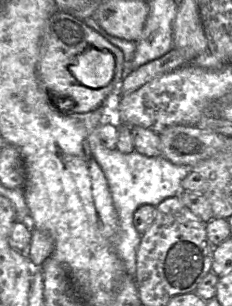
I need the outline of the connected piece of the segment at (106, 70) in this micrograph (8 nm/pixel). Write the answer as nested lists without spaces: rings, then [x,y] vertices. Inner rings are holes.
[[[91,48],[78,55],[69,68],[82,85],[98,89],[112,80],[116,62],[114,55],[108,50]]]

